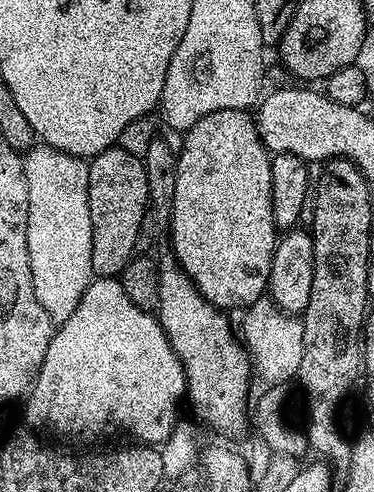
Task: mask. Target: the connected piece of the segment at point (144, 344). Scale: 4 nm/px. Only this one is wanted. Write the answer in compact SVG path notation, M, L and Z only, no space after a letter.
M94 278L91 279L90 285L84 290L76 310L64 321L57 325L55 334L50 340L48 350L44 354L44 362L38 367L38 375L34 377L32 387L25 397L26 403L26 420L31 429L47 428L50 432L55 432L58 436L71 436L74 440L102 440L105 436L114 436L117 432L127 432L128 435L134 436L135 441L147 444L154 439L159 439L166 435L166 428L173 428L176 419L176 413L183 407L184 397L187 395L186 372L181 360L178 359L170 345L165 330L162 329L161 322L153 311L140 308L124 294L124 286L121 279L118 278Z

